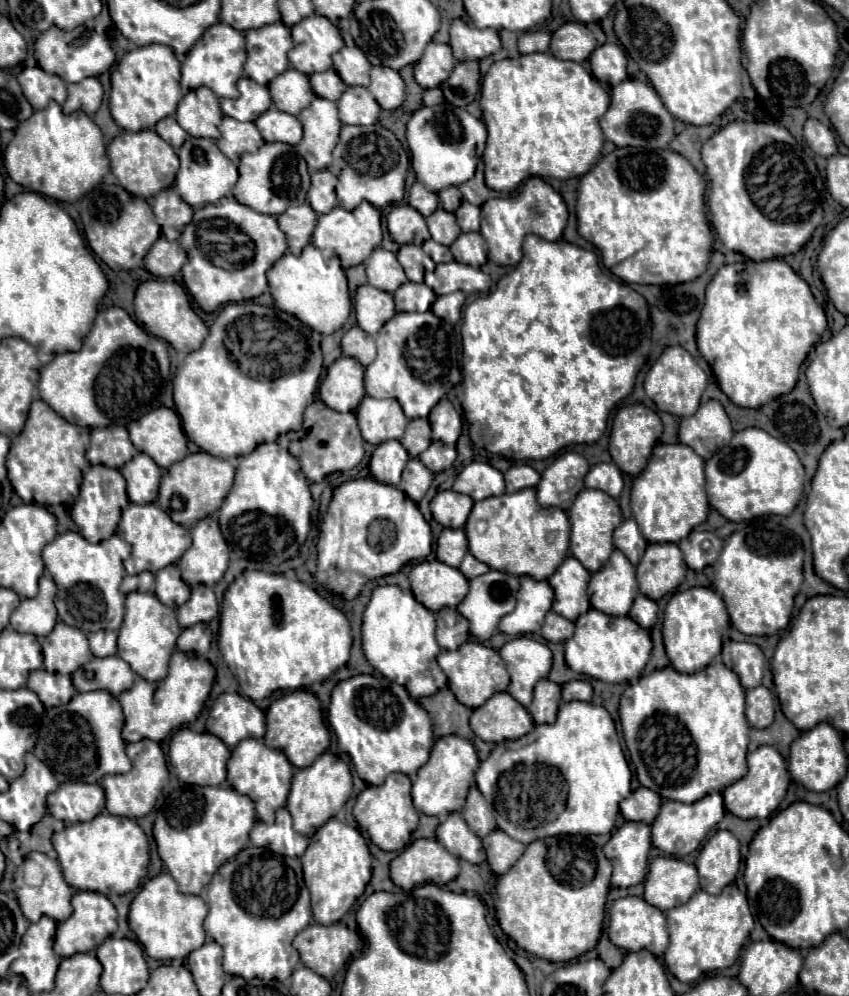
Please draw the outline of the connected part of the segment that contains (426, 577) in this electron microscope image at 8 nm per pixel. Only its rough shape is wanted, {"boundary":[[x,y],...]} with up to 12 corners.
{"boundary":[[425,560],[409,572],[429,610],[457,608],[469,590],[459,568]]}

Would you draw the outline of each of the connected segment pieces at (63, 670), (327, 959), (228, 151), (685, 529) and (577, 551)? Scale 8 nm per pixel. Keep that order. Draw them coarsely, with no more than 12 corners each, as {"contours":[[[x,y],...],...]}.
{"contours":[[[57,622],[43,640],[43,667],[57,676],[61,704],[72,674],[93,658],[79,628]],[[343,922],[311,924],[293,946],[327,980],[361,950]],[[223,118],[217,146],[233,164],[265,142],[253,122]],[[657,444],[633,482],[647,542],[679,542],[709,514],[705,462]],[[585,488],[569,514],[571,554],[597,572],[607,564],[621,508]]]}

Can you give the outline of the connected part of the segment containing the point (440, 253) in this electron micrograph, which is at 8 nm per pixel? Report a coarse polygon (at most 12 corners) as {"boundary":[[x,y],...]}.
{"boundary":[[427,240],[423,250],[437,265],[439,262],[453,262],[450,248]]}

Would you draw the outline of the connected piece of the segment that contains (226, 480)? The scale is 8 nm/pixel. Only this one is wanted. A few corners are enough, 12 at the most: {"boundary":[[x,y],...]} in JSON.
{"boundary":[[195,452],[173,464],[157,504],[181,526],[221,508],[229,460]]}

